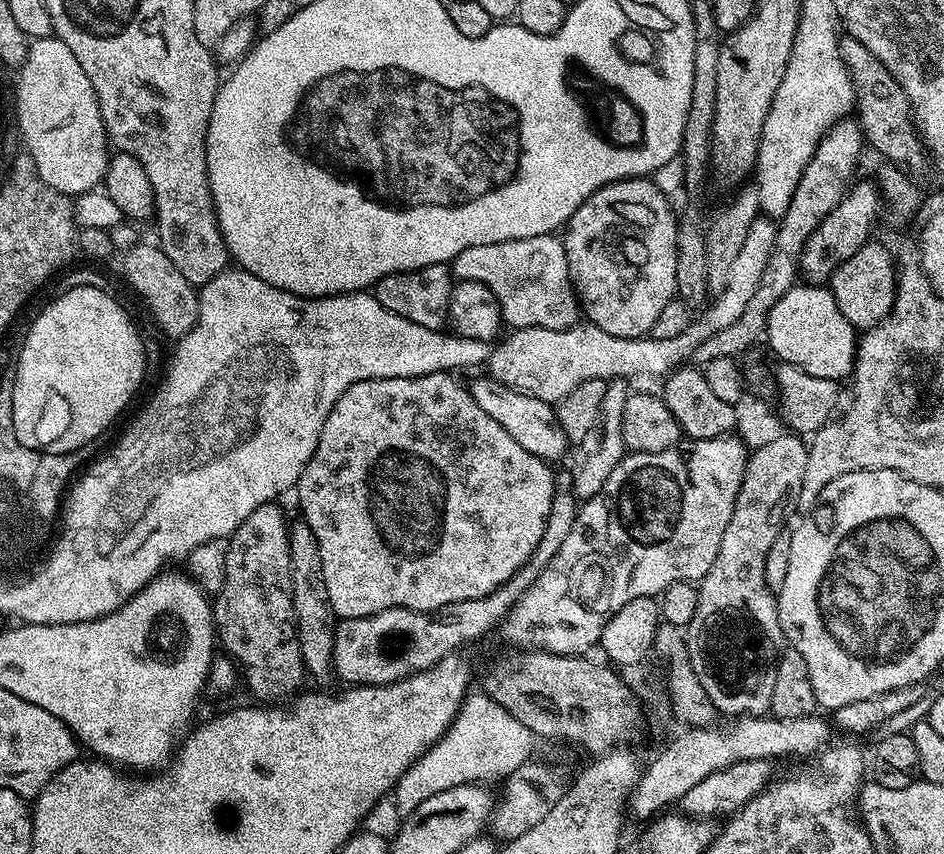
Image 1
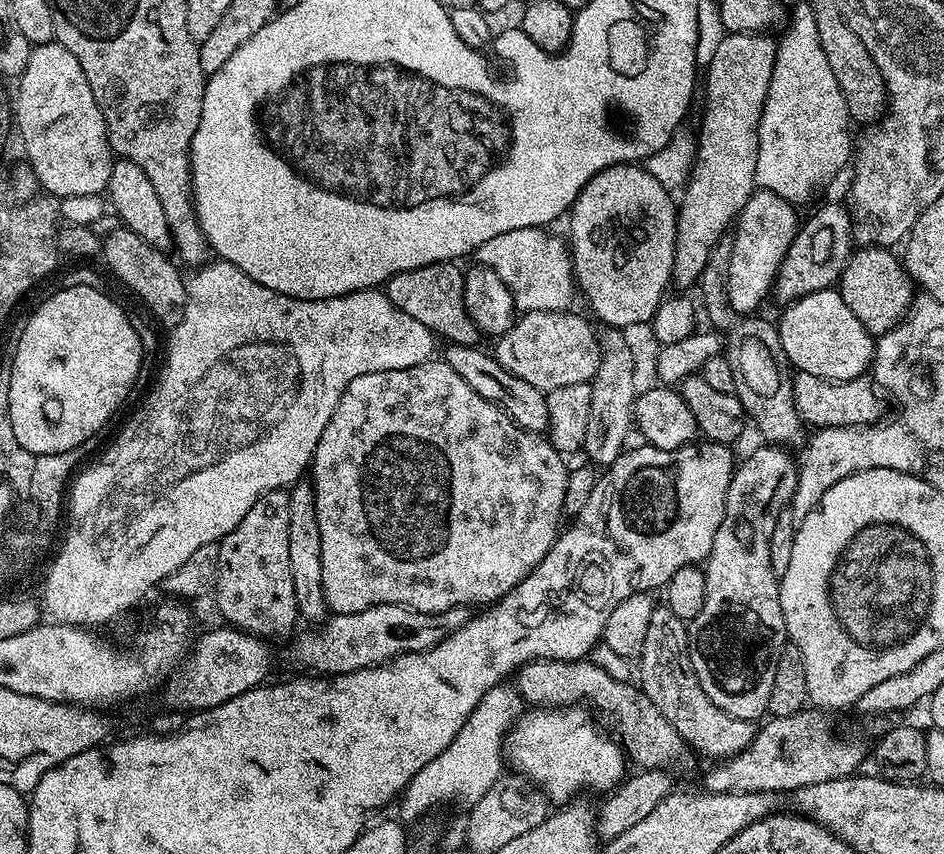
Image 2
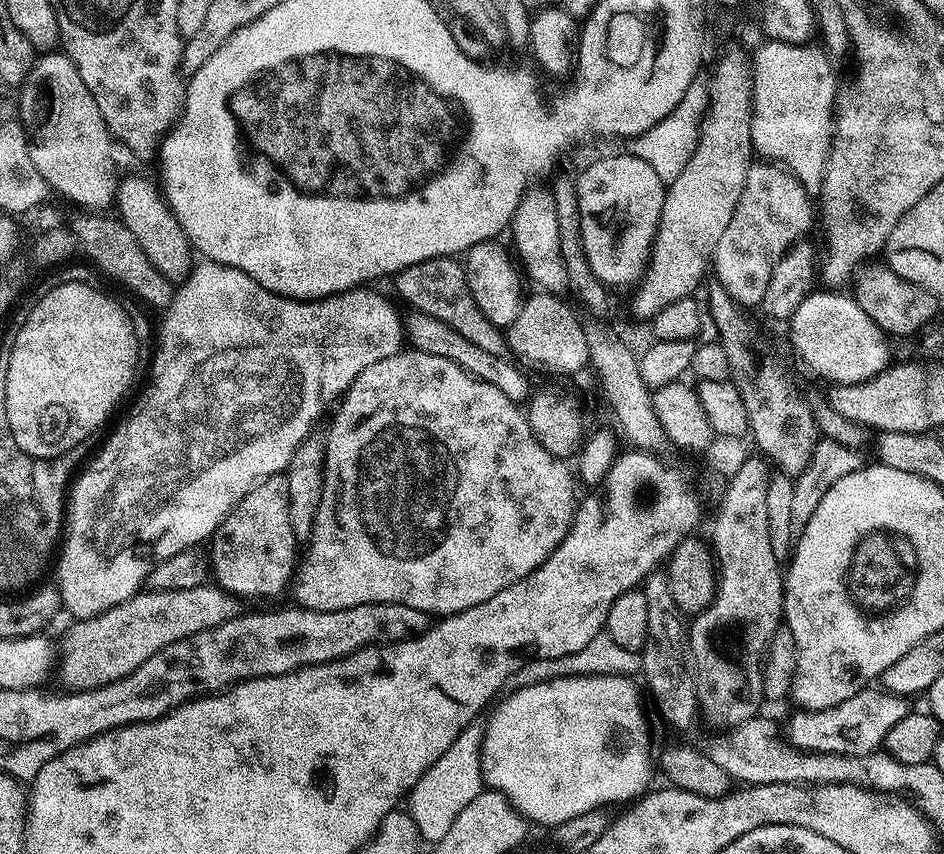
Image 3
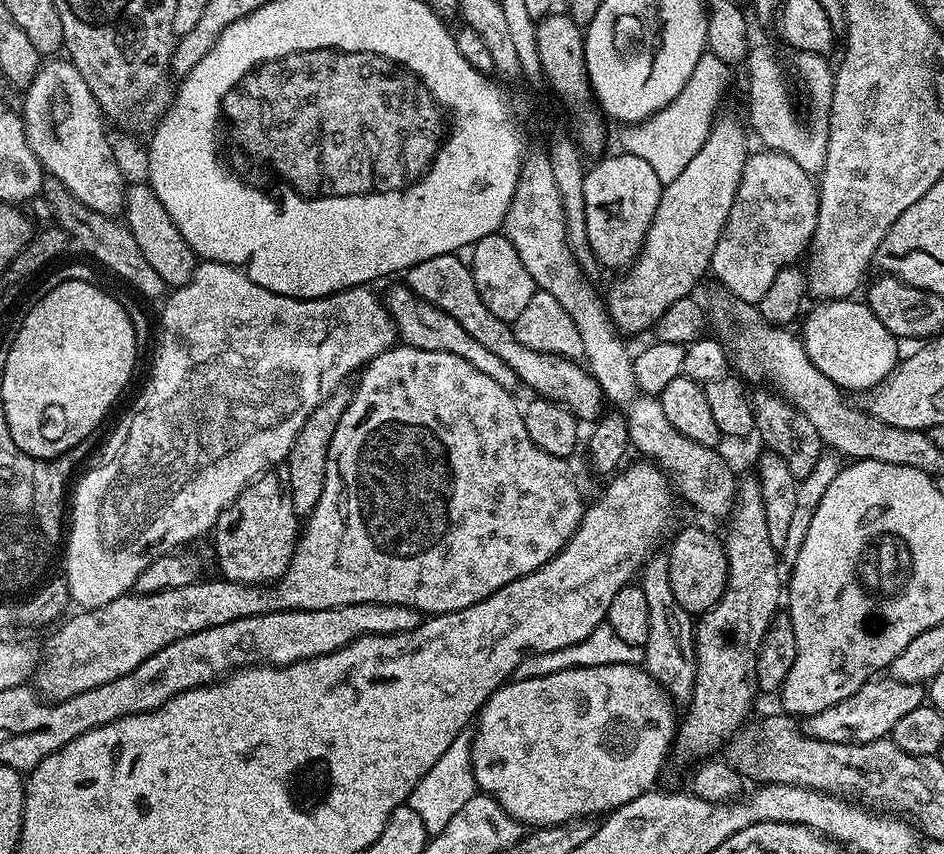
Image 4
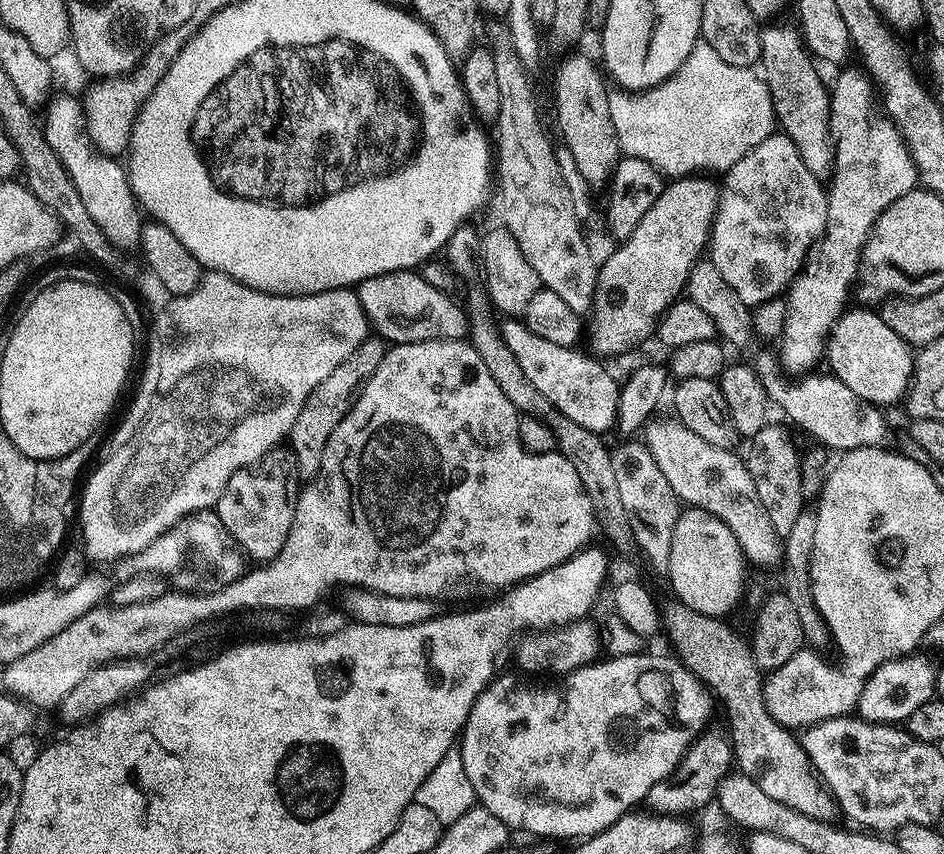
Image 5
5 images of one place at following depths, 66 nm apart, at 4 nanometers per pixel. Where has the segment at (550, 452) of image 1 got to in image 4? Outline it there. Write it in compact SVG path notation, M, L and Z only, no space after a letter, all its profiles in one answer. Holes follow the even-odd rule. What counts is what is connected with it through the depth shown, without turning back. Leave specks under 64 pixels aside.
M397 284L389 290L387 296L385 294L384 305L392 317L401 345L442 354L458 354L458 358L466 358L466 362L470 362L474 370L482 370L482 374L494 378L498 386L509 390L517 387L518 381L514 370L510 370L510 366L506 366L506 362L502 362L502 358L494 354L494 350L482 346L482 342L474 342L474 338L470 338L470 334L466 334L466 330L462 330L462 326L458 326L458 322L454 322L450 314L430 306L403 284Z

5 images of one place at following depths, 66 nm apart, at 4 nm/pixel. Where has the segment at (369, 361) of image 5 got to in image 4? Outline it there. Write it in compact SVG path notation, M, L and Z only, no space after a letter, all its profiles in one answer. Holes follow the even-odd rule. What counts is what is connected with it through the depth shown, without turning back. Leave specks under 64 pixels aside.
M341 386L334 389L317 408L312 411L310 418L298 430L298 438L294 438L294 446L290 446L290 454L286 461L286 490L292 499L292 510L297 517L306 518L318 506L318 498L322 498L322 486L326 486L326 462L330 438L334 438L334 430L346 412L346 406L352 401L352 392Z

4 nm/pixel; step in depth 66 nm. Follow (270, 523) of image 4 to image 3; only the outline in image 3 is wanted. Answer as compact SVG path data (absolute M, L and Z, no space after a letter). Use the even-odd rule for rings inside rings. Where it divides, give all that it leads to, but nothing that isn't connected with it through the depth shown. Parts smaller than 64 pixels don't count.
M281 474L278 476L271 476L270 478L266 478L258 486L254 486L254 490L250 490L250 494L246 494L246 498L244 498L242 502L238 504L238 506L232 511L227 519L220 523L216 533L210 537L210 545L212 544L212 548L210 547L210 572L214 577L214 580L216 576L215 583L219 585L219 587L223 588L224 591L231 593L232 596L236 598L249 596L249 598L252 600L268 600L271 598L271 596L280 596L283 594L284 587L286 587L288 583L288 587L293 583L294 573L298 568L298 560L296 564L296 547L298 547L298 541L296 535L294 534L294 529L290 526L290 514L288 513L289 510L290 482L288 481L287 475Z

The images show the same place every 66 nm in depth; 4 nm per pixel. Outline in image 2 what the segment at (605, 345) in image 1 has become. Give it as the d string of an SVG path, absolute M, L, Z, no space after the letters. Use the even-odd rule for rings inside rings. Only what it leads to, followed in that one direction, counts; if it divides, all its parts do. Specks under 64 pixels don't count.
M756 190L736 217L736 237L731 237L732 249L728 259L728 300L737 313L755 313L755 308L773 291L776 272L798 231L796 212L797 209L778 198L778 194ZM575 311L547 312L525 312L513 323L510 331L495 341L494 355L496 361L503 368L510 370L522 382L530 382L530 386L537 388L545 394L558 390L562 386L574 386L575 384L586 384L591 381L599 368L600 346L597 340L597 329L591 328L580 316L575 316Z

